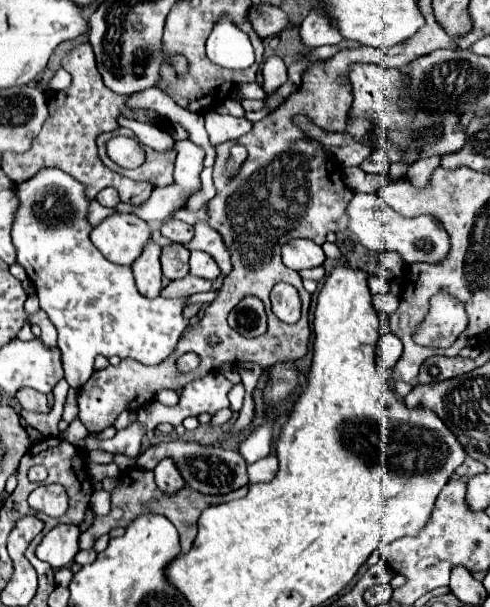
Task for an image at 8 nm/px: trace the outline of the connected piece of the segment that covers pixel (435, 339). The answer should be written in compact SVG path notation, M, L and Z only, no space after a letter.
M439 293L431 299L429 315L415 333L415 341L419 345L449 347L465 327L467 315L461 301L457 301L447 293Z

